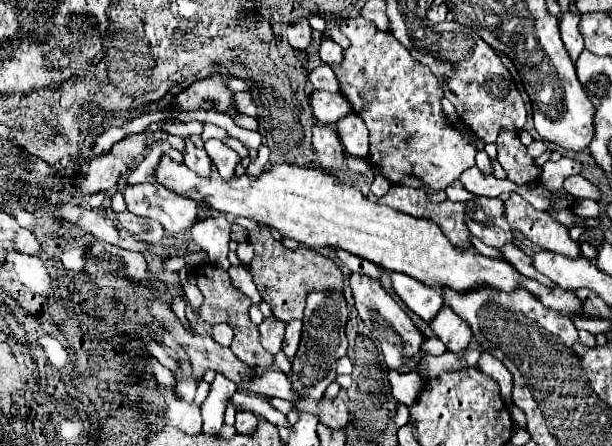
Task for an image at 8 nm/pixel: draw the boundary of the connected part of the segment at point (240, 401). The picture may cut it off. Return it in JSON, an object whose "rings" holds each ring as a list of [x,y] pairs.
{"rings":[[[235,392],[229,402],[236,405],[237,409],[252,411],[256,415],[262,415],[264,419],[268,419],[270,423],[274,423],[278,427],[280,425],[282,427],[290,427],[288,417],[284,413],[280,413],[278,409],[274,409],[268,399],[261,399],[259,396],[248,395],[248,393]]]}

